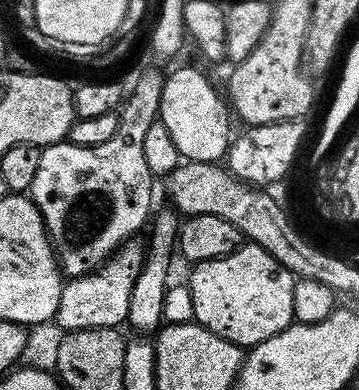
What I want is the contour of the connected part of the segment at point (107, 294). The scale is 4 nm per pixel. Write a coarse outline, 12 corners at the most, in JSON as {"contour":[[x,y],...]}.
{"contour":[[119,245],[68,279],[54,318],[64,333],[119,328],[144,245]]}

